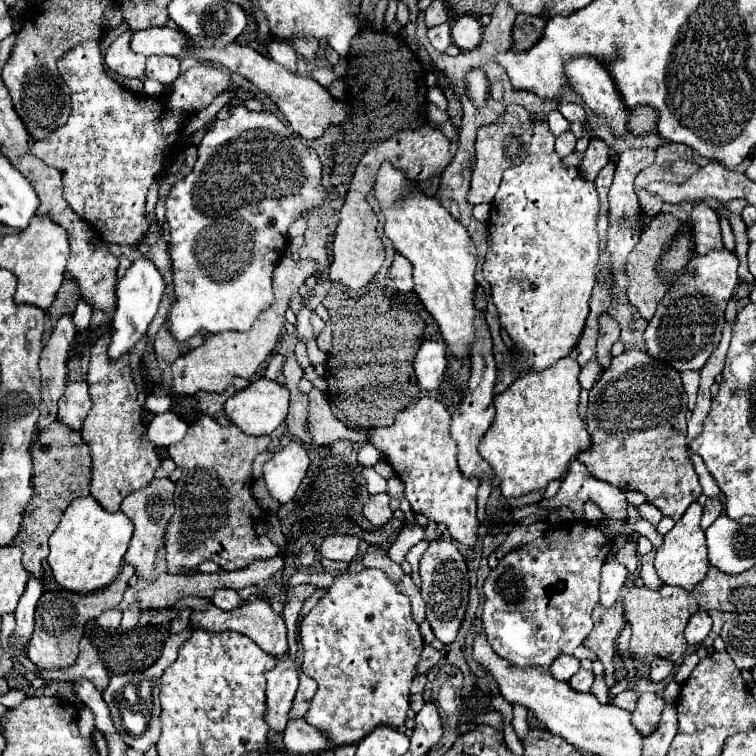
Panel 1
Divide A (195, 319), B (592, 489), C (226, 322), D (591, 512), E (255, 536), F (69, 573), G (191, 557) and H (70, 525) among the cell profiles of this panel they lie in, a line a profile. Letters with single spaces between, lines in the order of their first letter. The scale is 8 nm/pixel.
A C
B
D
E G
F H

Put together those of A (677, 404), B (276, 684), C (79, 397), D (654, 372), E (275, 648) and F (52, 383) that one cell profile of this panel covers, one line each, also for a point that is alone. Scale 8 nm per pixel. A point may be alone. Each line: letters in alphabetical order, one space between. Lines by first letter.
A D
B
C
E
F

